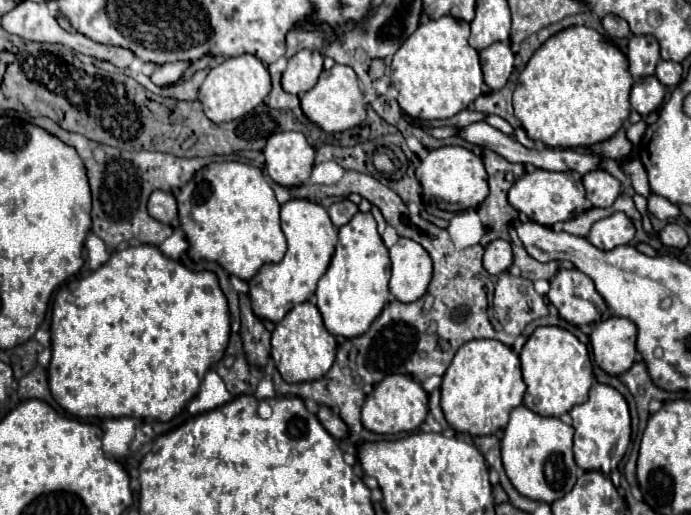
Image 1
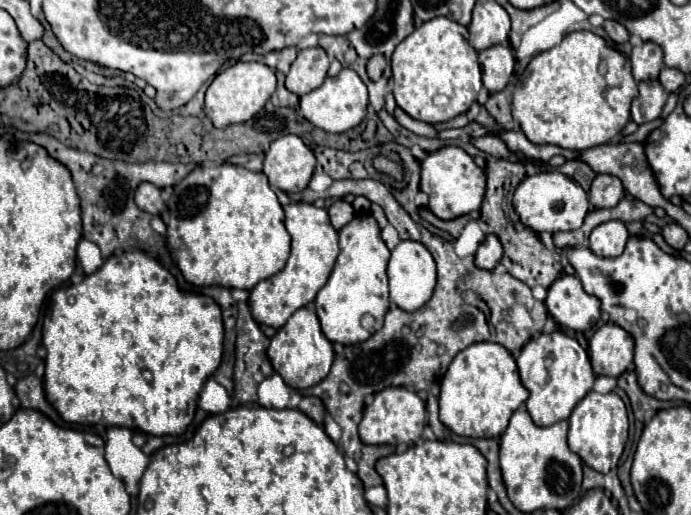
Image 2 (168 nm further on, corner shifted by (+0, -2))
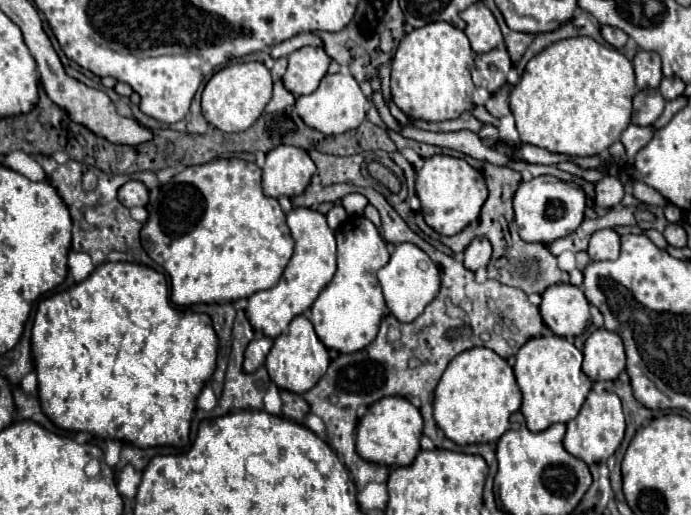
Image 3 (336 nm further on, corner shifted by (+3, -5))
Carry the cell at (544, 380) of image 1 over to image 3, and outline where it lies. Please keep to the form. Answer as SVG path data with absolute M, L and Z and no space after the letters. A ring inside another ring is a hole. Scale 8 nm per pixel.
M533 337L515 355L515 377L523 393L521 411L529 431L545 431L553 423L567 423L577 417L593 381L581 371L583 353L563 337Z

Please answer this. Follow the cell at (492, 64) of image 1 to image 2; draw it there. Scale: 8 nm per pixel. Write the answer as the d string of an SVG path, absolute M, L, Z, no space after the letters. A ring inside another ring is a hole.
M492 46L478 52L484 88L494 94L506 88L514 70L514 52L510 46Z

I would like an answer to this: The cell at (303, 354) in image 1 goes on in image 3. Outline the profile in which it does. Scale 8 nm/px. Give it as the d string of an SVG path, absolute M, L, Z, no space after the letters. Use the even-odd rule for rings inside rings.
M305 315L295 317L289 323L287 333L283 333L275 339L275 343L273 343L273 347L267 355L267 363L265 363L265 367L269 371L269 377L277 383L279 389L287 389L287 391L293 391L293 393L299 393L299 395L309 391L325 375L327 365L329 365L327 349L317 339L315 329Z

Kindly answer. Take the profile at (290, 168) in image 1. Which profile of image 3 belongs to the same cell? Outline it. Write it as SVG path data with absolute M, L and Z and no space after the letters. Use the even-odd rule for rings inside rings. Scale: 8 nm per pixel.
M279 145L267 153L263 167L263 193L275 199L281 195L301 195L315 171L317 167L307 151L291 145Z

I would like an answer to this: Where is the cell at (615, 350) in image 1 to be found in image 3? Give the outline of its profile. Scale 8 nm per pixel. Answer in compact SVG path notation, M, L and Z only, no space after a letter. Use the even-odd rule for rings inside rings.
M597 329L583 347L583 373L591 381L613 381L625 371L625 349L617 333Z

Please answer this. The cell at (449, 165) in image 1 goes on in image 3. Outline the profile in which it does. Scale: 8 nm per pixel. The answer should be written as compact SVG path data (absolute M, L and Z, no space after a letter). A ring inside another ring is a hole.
M433 155L425 159L421 171L417 171L417 197L421 201L421 213L425 223L439 235L457 235L471 221L479 217L483 203L487 201L485 177L473 169L465 159L449 155Z

